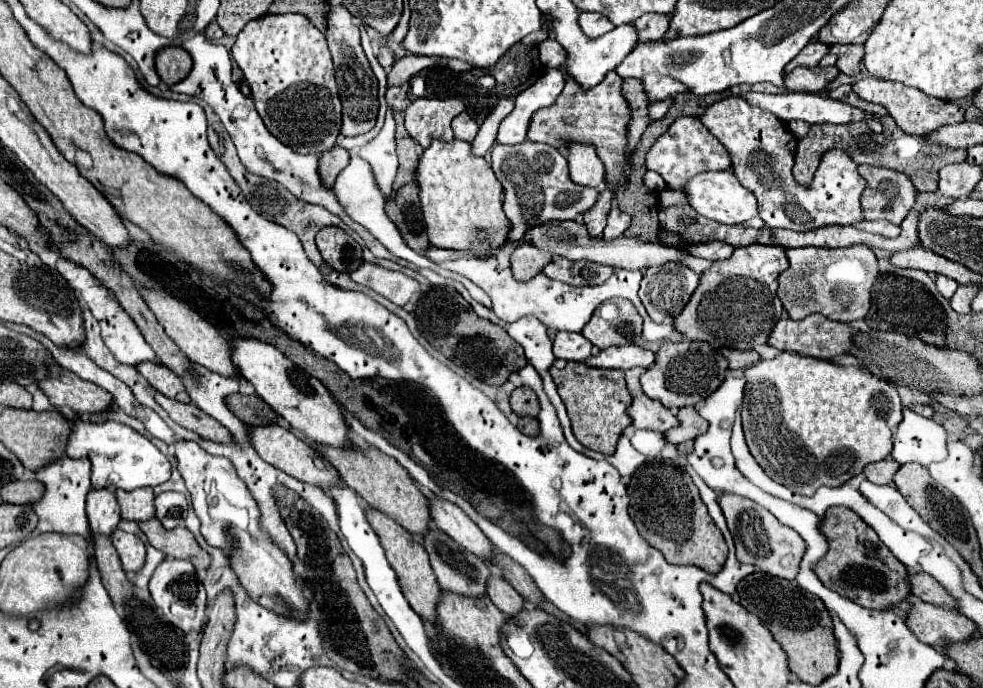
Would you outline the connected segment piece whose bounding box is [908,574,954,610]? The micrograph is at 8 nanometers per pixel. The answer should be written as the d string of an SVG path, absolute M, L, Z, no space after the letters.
M910 574L908 582L912 586L912 594L918 596L922 602L944 606L950 610L954 608L954 596L950 596L950 592L946 588L942 588L940 582L936 578L932 578L930 574L916 574L916 576Z

